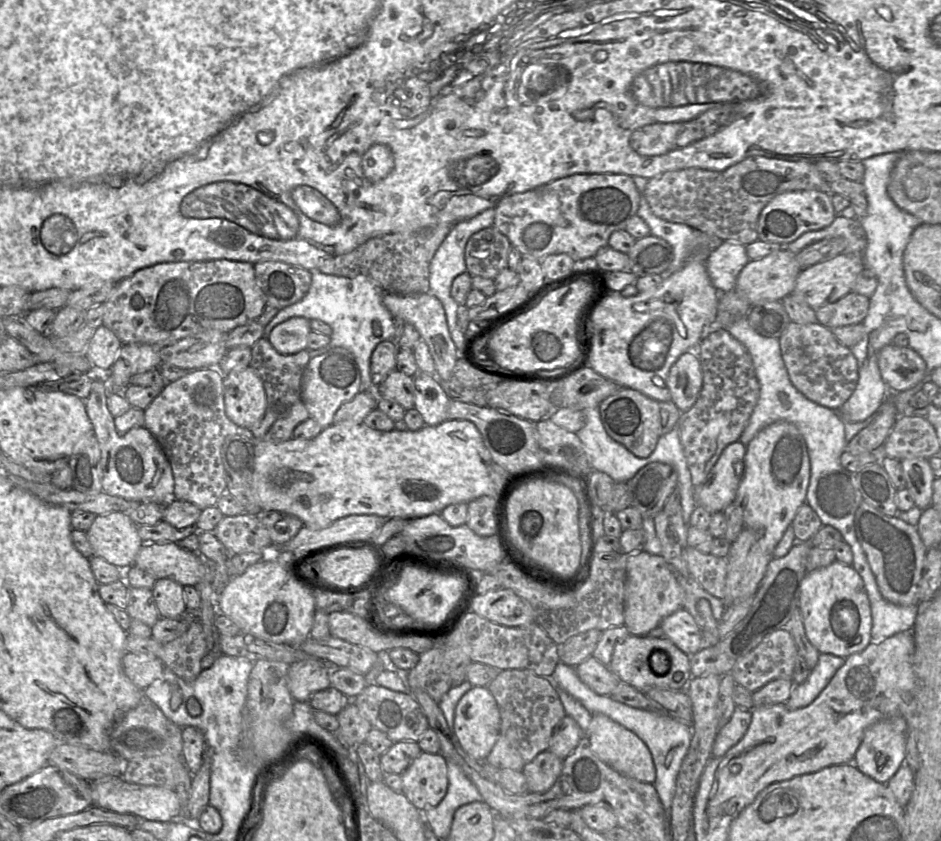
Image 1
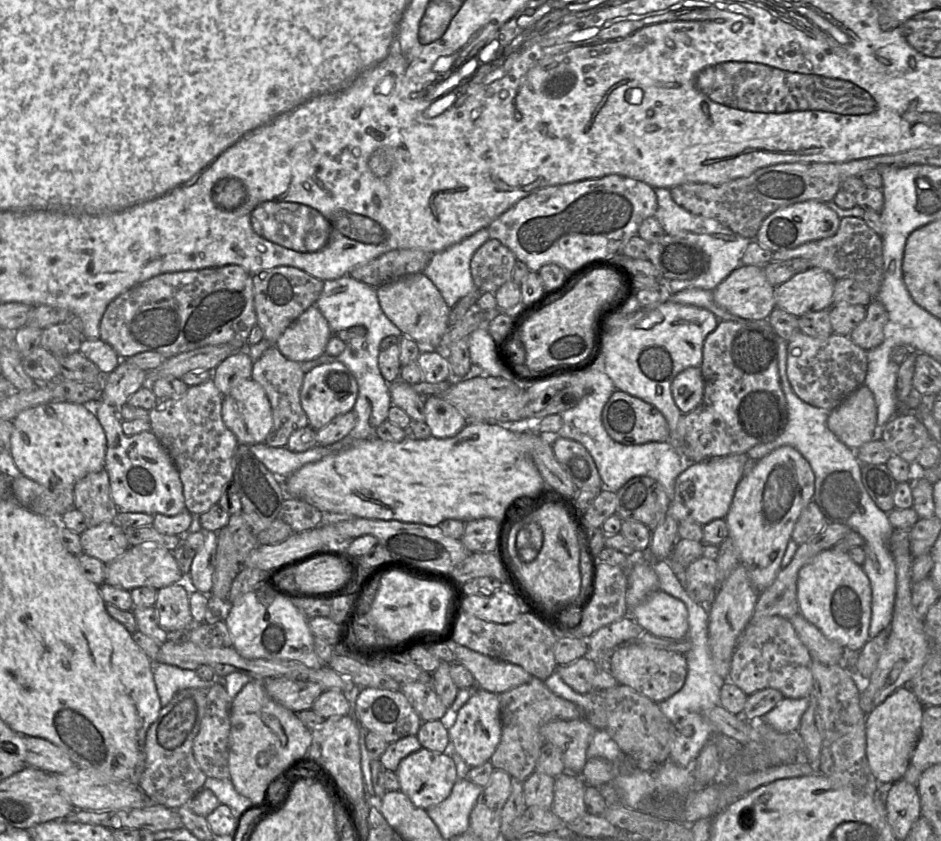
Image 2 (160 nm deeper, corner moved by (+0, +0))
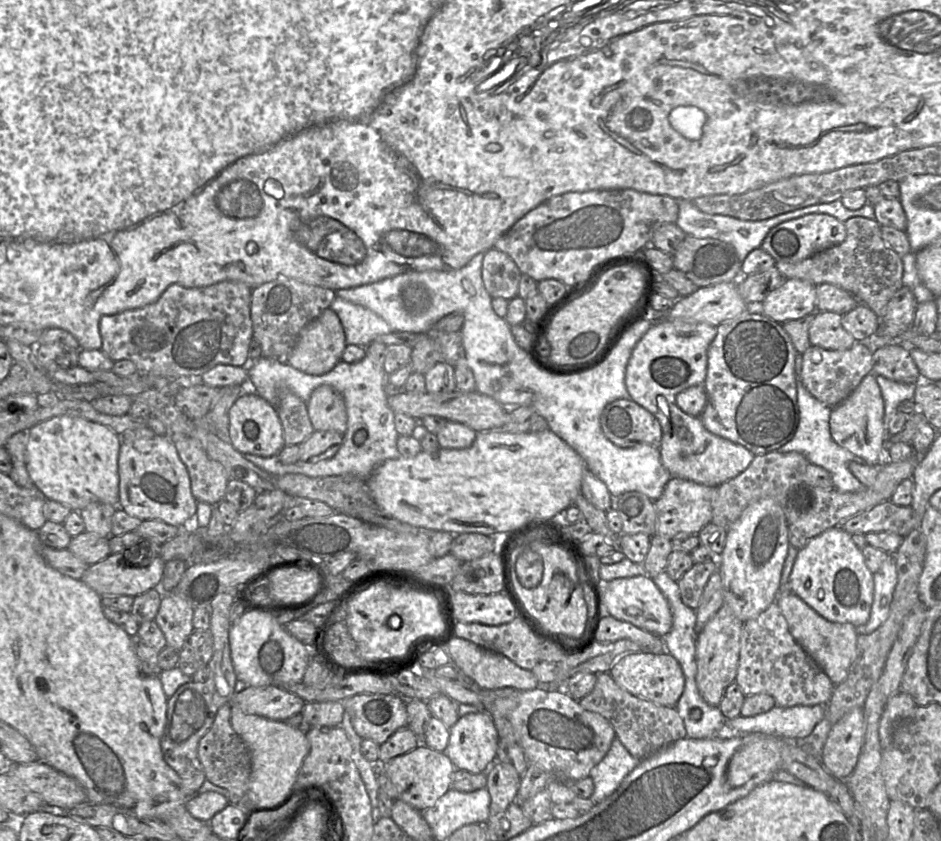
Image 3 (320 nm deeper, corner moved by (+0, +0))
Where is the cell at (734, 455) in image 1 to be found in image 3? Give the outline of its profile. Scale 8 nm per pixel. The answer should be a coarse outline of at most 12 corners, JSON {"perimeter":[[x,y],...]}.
{"perimeter":[[673,476],[656,509],[672,539],[712,521],[714,487]]}

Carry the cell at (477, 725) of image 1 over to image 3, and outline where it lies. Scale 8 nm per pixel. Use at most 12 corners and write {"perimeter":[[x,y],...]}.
{"perimeter":[[480,709],[450,728],[445,753],[455,769],[486,773],[499,735]]}

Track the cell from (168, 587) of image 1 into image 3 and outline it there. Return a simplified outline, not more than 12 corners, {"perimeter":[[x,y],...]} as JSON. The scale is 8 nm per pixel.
{"perimeter":[[167,591],[155,621],[166,645],[181,650],[193,632],[193,607]]}

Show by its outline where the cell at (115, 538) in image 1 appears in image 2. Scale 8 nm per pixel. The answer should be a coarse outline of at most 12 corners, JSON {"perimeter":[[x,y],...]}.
{"perimeter":[[114,522],[80,534],[83,553],[109,563],[130,546]]}

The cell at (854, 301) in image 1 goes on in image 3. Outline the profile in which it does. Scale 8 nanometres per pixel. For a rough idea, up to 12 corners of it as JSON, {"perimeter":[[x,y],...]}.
{"perimeter":[[860,304],[842,315],[842,326],[868,343],[880,318]]}

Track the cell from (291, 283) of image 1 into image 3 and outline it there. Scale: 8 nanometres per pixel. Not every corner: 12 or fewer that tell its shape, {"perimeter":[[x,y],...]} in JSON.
{"perimeter":[[278,277],[252,288],[252,338],[287,363],[332,289]]}

